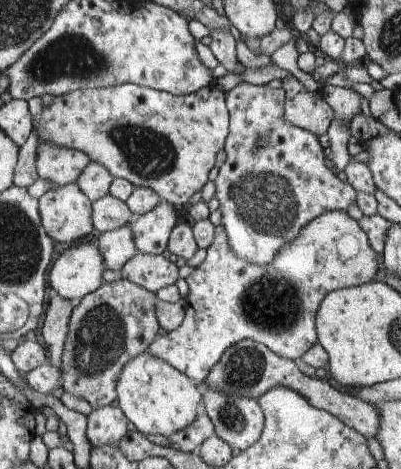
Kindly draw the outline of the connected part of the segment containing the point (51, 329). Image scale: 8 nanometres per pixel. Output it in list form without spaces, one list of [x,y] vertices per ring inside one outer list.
[[[53,289],[49,294],[49,310],[46,311],[45,323],[42,324],[38,335],[48,350],[48,359],[53,362],[53,366],[60,368],[69,337],[70,319],[76,303],[59,296]]]

